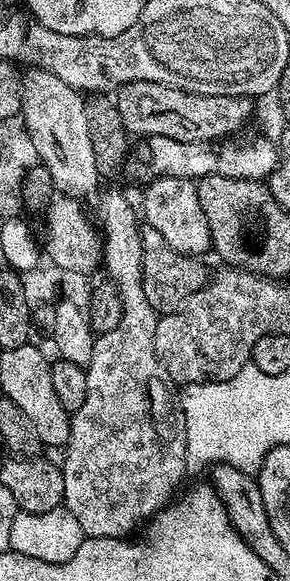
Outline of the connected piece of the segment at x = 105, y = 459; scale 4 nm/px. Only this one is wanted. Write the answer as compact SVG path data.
M122 192L101 193L102 205L98 208L100 239L105 275L116 286L122 302L122 317L116 330L95 335L92 358L85 365L88 378L88 398L84 406L70 418L70 437L64 445L66 457L60 460L64 474L64 507L80 522L83 537L126 538L138 523L149 521L167 504L174 491L186 476L186 431L182 421L179 397L172 387L170 376L156 354L154 335L159 313L148 306L142 285L142 233L136 204Z

